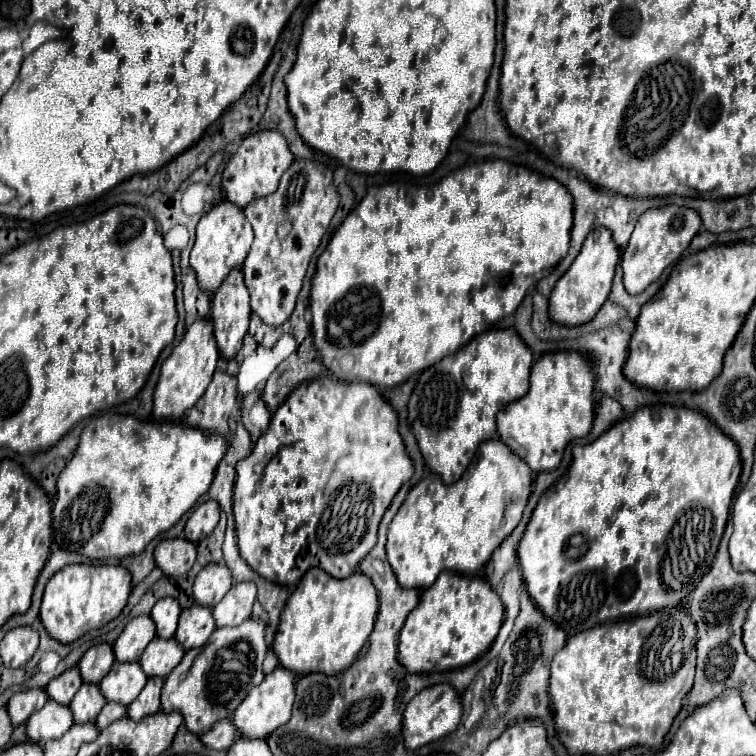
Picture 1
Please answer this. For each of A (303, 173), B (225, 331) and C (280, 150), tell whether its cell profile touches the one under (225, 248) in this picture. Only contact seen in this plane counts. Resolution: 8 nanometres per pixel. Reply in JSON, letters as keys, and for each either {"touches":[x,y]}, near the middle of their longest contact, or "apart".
{"A":{"touches":[252,234]},"B":{"touches":[226,277]},"C":{"touches":[232,203]}}

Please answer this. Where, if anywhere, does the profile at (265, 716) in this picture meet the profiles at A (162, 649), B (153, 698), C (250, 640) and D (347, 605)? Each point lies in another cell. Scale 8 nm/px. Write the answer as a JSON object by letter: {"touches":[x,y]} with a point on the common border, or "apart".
{"A":"apart","B":"apart","C":{"touches":[246,695]},"D":{"touches":[288,669]}}

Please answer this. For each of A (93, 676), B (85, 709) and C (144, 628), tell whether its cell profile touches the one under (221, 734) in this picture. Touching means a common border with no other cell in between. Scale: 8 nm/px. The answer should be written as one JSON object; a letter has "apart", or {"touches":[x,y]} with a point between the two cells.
{"A":"apart","B":"apart","C":"apart"}

